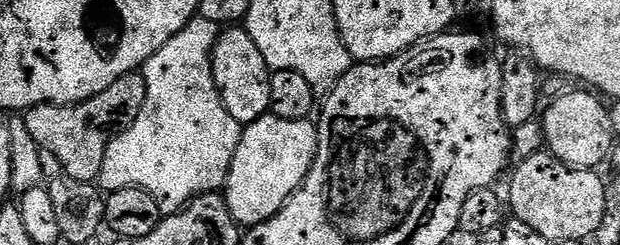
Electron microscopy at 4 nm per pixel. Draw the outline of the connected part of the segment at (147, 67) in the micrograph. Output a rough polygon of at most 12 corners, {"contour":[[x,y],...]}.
{"contour":[[215,21],[146,59],[144,106],[110,138],[103,193],[225,185],[243,125],[214,84]]}

